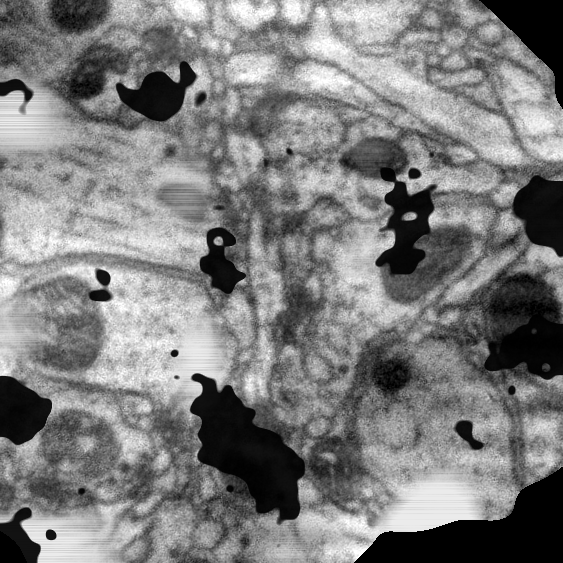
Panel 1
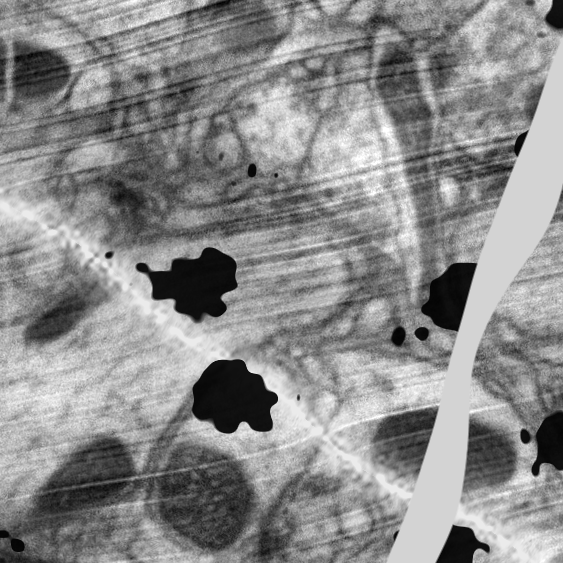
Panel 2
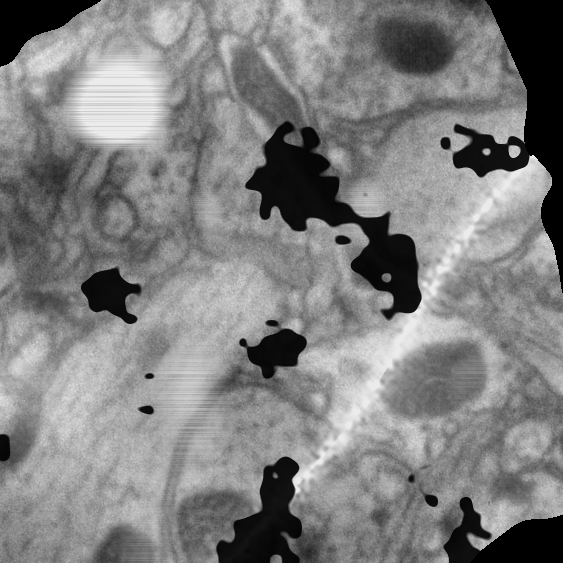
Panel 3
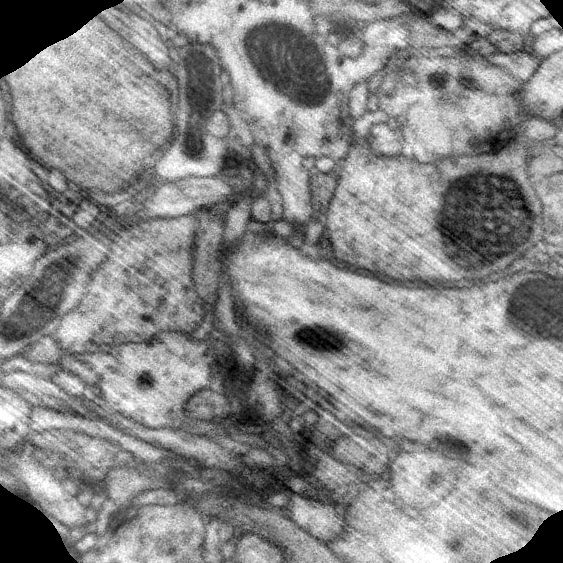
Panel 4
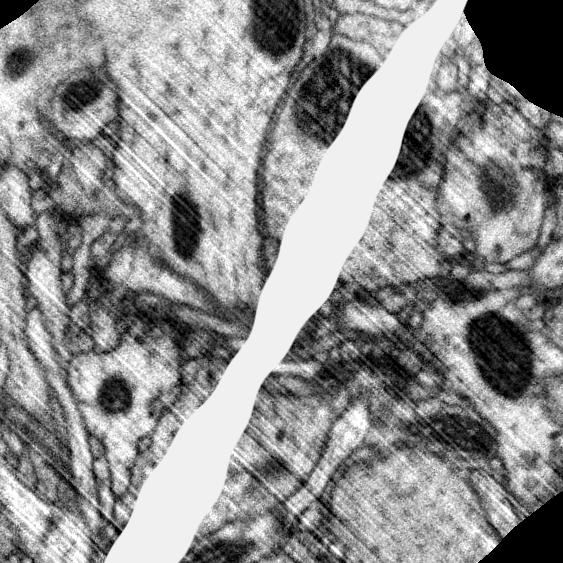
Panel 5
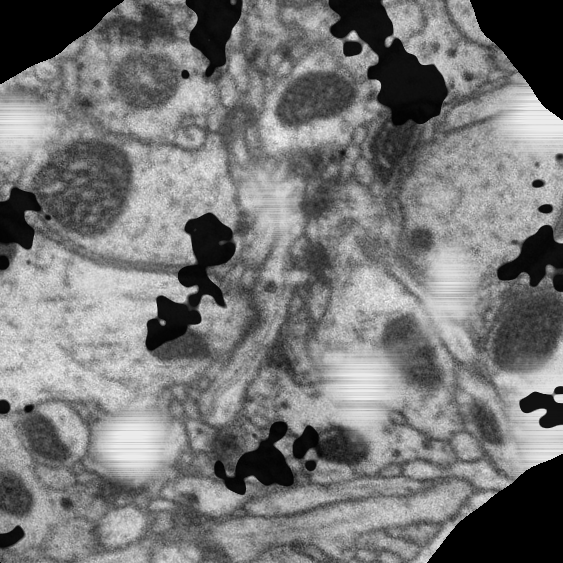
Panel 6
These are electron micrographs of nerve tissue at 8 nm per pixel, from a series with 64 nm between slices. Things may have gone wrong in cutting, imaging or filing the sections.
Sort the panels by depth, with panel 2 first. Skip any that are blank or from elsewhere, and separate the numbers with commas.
2, 3, 4, 5, 6, 1

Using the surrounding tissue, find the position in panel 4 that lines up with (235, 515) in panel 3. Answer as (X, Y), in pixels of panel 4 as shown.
(460, 216)

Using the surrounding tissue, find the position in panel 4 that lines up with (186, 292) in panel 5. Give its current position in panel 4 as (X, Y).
(263, 336)

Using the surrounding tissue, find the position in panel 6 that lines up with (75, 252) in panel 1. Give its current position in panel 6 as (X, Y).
(82, 259)

